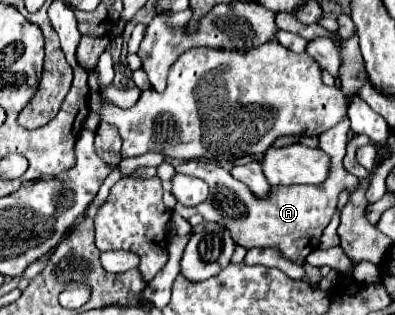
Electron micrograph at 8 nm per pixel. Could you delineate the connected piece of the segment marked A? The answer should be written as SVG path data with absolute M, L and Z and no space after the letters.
M344 117L340 123L336 123L334 127L330 127L318 137L320 149L324 149L332 157L332 173L328 175L328 181L324 181L324 185L292 185L288 189L272 189L272 197L268 197L268 201L258 201L256 197L252 197L252 191L244 183L236 181L230 175L230 171L226 171L224 167L212 161L200 161L200 159L184 161L176 167L176 173L184 173L208 181L210 195L208 201L204 201L204 205L198 207L176 205L176 213L182 215L184 219L190 219L194 213L200 213L206 221L218 221L224 227L228 227L232 237L236 237L238 245L246 249L260 247L260 245L276 245L284 253L284 257L288 257L290 261L300 261L302 265L308 253L318 249L320 235L336 211L338 195L342 191L352 193L360 185L360 181L354 175L346 173L346 169L342 167L348 129L350 129L350 121L348 117Z

